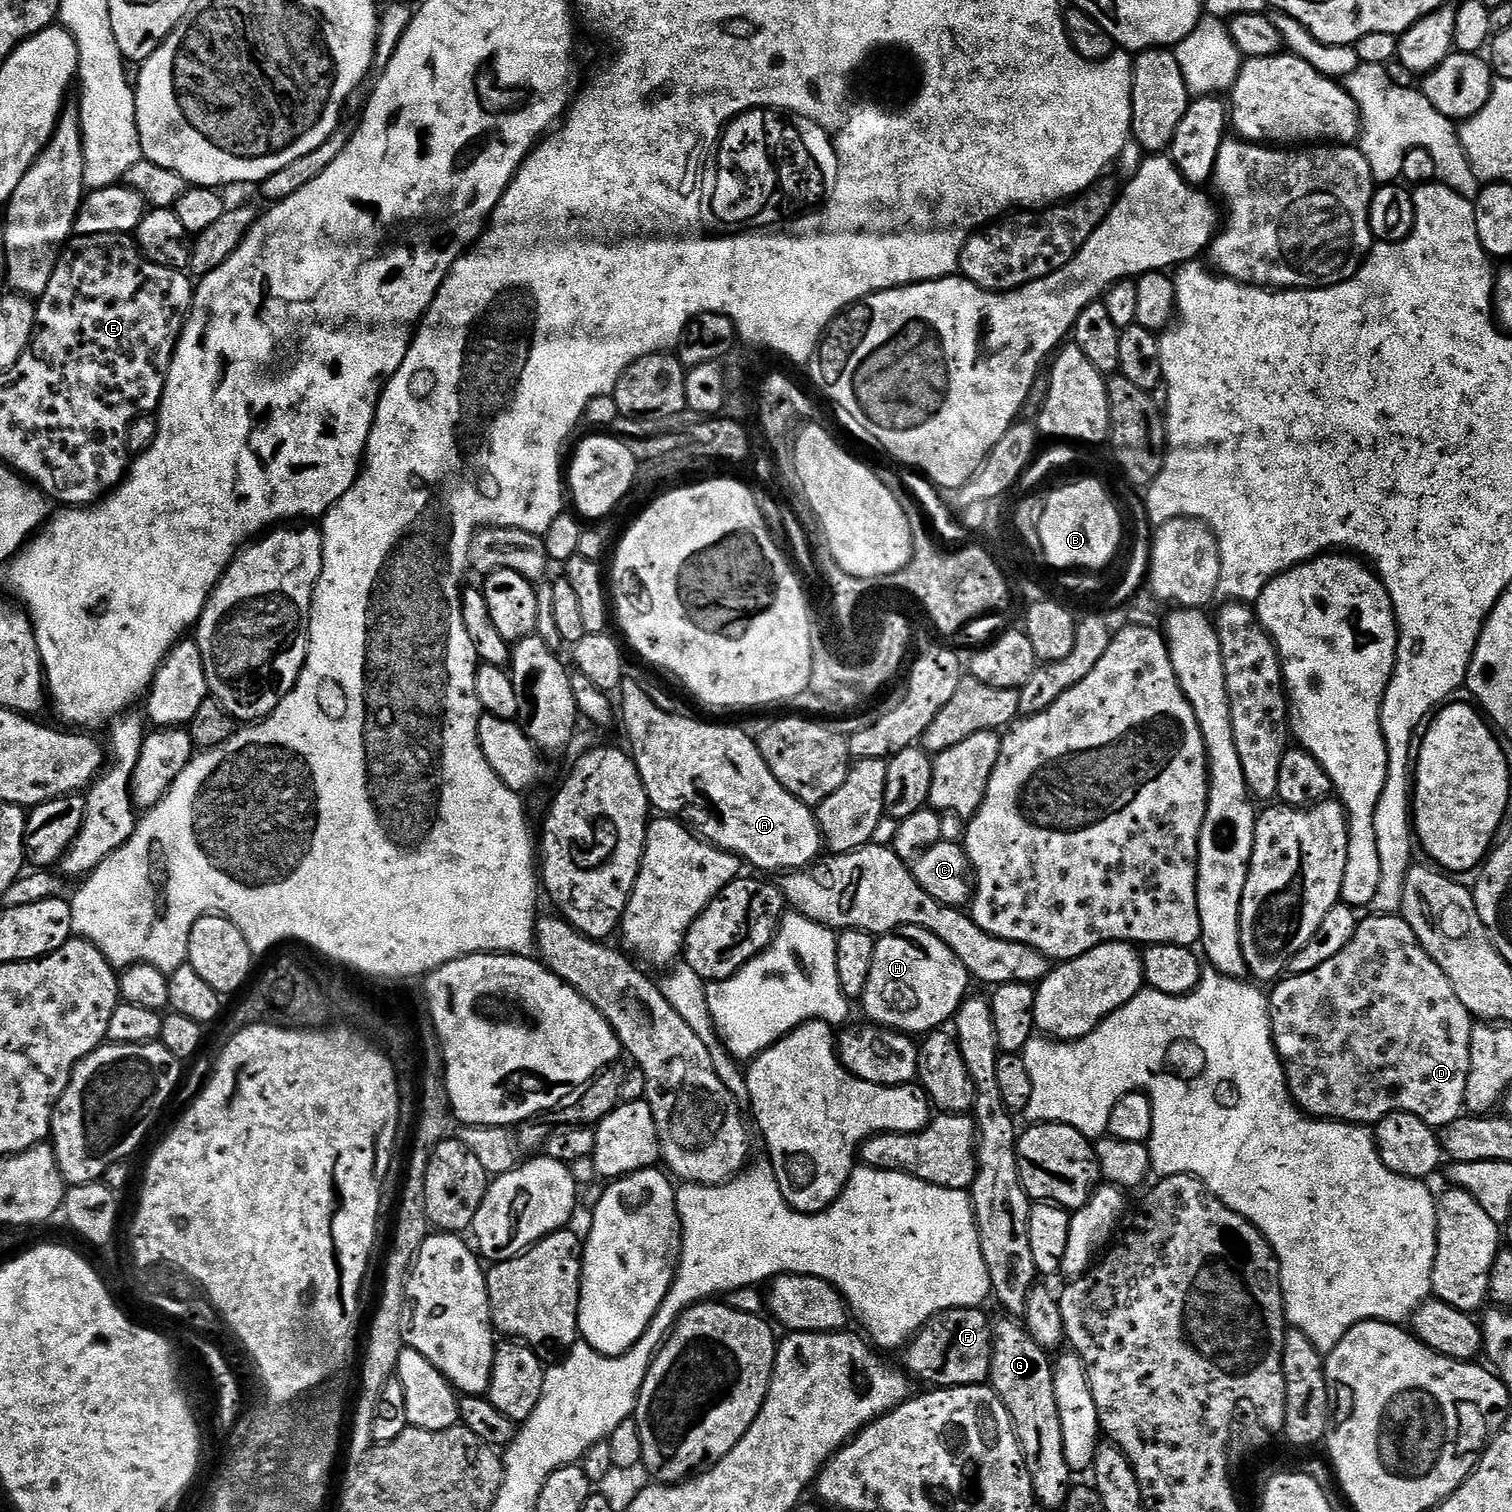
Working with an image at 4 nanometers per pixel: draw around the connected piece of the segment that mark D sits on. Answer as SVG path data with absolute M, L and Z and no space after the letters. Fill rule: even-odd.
M1368 914L1356 925L1356 933L1346 945L1346 950L1334 954L1330 962L1322 962L1318 970L1310 970L1310 974L1298 974L1281 979L1276 988L1268 996L1268 1017L1272 1023L1272 1041L1280 1061L1284 1067L1284 1081L1292 1095L1292 1100L1305 1116L1340 1120L1344 1124L1375 1126L1391 1112L1412 1112L1422 1122L1434 1129L1445 1128L1454 1122L1465 1111L1466 1074L1470 1070L1470 1038L1474 1027L1474 1018L1462 1006L1458 994L1454 994L1454 986L1450 986L1450 978L1442 974L1442 966L1426 954L1426 950L1418 942L1414 930L1405 922L1403 915L1382 916Z

